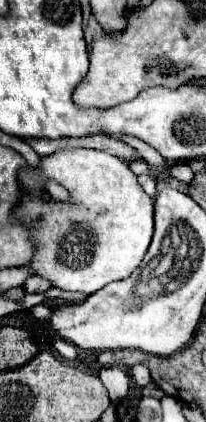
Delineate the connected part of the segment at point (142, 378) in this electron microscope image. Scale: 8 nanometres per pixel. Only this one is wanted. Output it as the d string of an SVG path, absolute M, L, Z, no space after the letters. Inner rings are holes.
M142 364L132 366L132 368L130 368L130 372L132 372L132 378L136 380L136 384L138 384L138 386L146 386L146 384L150 384L150 382L152 382L148 368L146 368L146 366L142 366Z

